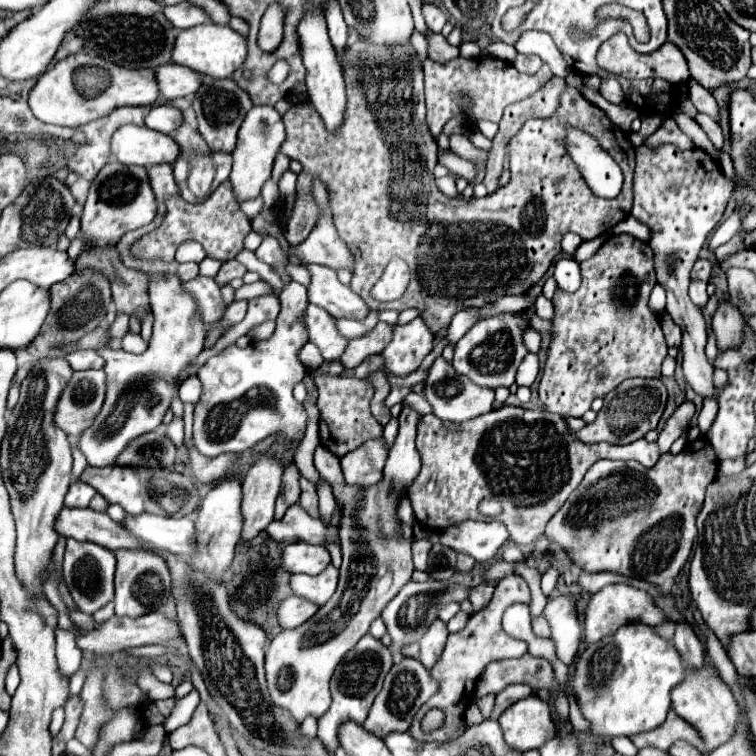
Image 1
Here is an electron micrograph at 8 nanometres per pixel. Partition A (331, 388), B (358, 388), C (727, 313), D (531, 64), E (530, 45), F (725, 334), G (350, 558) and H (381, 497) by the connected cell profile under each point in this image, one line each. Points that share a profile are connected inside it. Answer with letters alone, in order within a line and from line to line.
A B
C F
D
E
G H

